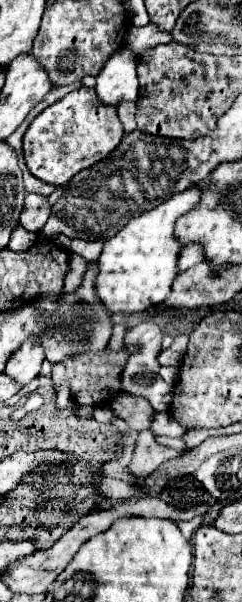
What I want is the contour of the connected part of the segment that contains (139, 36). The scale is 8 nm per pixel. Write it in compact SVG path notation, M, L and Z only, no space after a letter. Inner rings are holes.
M148 23L146 27L132 27L128 31L128 37L126 37L126 47L132 51L132 53L142 53L158 43L170 43L172 41L172 35L170 33L164 33L160 31L154 23Z

